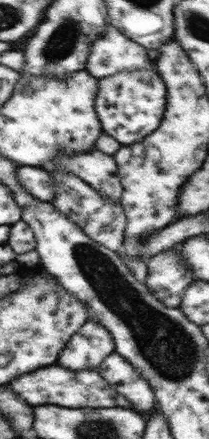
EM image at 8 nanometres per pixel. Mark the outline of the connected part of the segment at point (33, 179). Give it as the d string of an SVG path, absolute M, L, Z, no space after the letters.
M20 166L17 179L26 193L44 203L52 203L56 197L56 185L46 167Z

